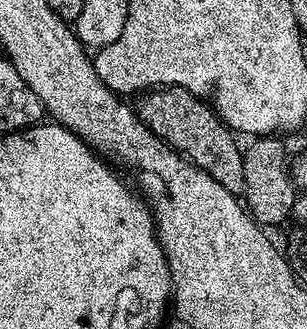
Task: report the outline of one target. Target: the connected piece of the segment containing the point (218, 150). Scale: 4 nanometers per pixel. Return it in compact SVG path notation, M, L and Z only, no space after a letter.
M180 87L151 89L145 93L136 106L138 116L146 124L146 128L165 141L170 148L176 149L182 156L190 159L194 165L212 174L216 182L234 195L241 195L245 191L244 170L241 145L237 144L237 137L225 123L217 116L213 107L205 100L194 96L190 91Z

